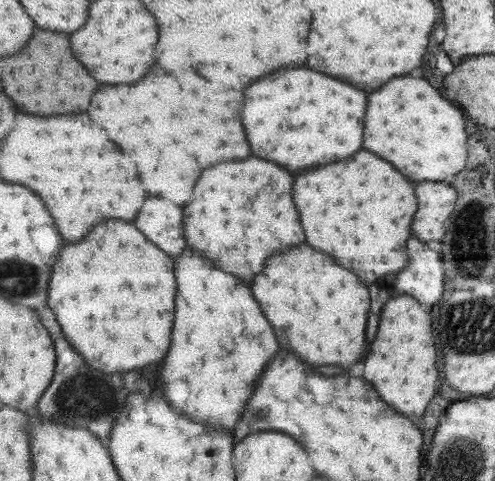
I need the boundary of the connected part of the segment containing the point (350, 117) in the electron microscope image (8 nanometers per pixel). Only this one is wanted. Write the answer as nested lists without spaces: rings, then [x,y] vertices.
[[[303,68],[277,70],[247,86],[243,90],[243,96],[245,100],[241,110],[241,122],[245,128],[247,142],[251,146],[251,154],[281,166],[289,174],[293,174],[293,170],[295,174],[303,174],[309,170],[307,166],[323,166],[337,160],[345,160],[361,148],[361,130],[363,130],[363,114],[365,114],[367,98],[361,90],[355,90],[325,74],[317,74],[313,70],[303,70]]]

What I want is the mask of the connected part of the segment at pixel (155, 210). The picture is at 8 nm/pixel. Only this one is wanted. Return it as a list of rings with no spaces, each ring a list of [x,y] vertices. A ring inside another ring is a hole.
[[[149,198],[137,212],[133,226],[167,256],[177,258],[186,248],[181,208],[161,198]]]

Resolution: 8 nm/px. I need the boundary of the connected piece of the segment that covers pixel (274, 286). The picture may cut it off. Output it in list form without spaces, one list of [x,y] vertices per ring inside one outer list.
[[[301,244],[265,260],[261,274],[251,282],[261,314],[271,324],[279,346],[307,364],[329,364],[347,370],[365,350],[369,296],[353,274],[333,264],[325,254]]]

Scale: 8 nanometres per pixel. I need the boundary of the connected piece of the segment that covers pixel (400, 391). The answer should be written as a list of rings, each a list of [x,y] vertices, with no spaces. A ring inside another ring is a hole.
[[[399,296],[387,300],[379,316],[377,336],[369,344],[369,352],[363,360],[363,378],[371,382],[379,398],[393,406],[399,414],[421,416],[435,394],[435,382],[439,376],[435,368],[435,346],[429,314],[425,314],[413,298]]]

